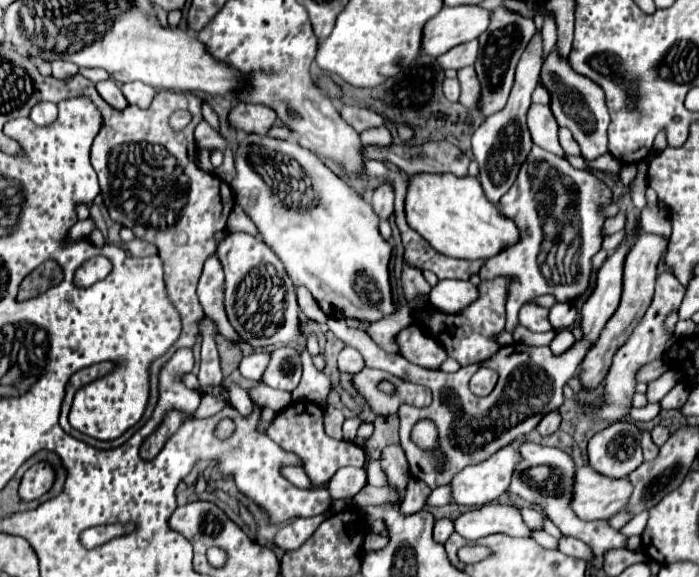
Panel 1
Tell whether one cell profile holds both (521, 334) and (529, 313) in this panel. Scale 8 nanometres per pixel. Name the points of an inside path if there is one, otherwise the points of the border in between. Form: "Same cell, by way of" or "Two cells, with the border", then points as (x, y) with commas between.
Two cells, with the border (519, 324), (525, 326), (527, 329), (530, 329), (534, 332), (549, 332), (553, 330)

